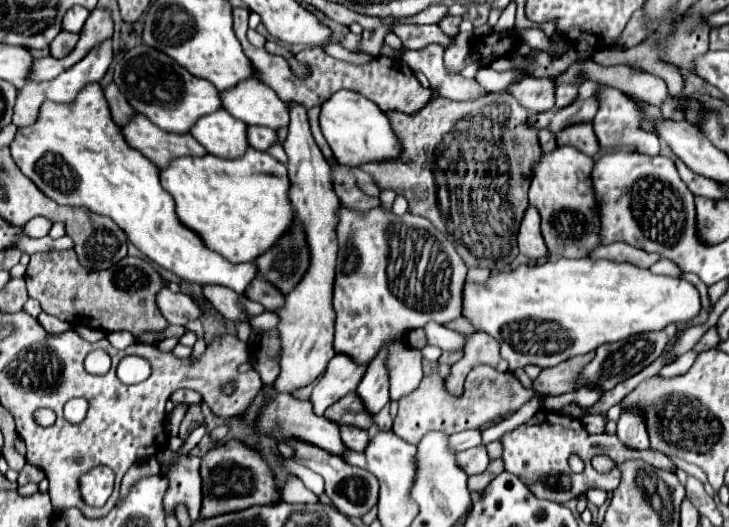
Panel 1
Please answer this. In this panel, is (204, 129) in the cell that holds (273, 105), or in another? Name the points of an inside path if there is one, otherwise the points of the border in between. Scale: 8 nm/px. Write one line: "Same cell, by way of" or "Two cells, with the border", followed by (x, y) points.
Two cells, with the border (224, 109), (231, 116), (234, 116), (237, 120), (242, 120), (248, 126)

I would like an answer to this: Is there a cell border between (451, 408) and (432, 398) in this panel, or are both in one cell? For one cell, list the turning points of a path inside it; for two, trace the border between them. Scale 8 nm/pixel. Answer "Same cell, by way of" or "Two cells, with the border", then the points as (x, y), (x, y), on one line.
Same cell, by way of (439, 408)

